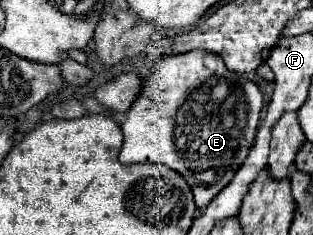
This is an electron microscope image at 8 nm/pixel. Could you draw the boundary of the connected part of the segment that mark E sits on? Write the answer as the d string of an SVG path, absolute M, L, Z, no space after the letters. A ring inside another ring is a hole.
M202 49L180 55L164 55L156 63L152 75L142 79L142 91L126 113L126 121L122 123L124 145L118 159L122 163L160 163L178 171L192 187L196 205L204 207L214 195L218 195L218 191L222 191L222 187L226 187L226 183L230 183L234 171L238 171L238 167L244 163L254 143L254 133L262 107L264 99L256 83L250 81L246 75L234 75L232 71L228 71L220 55ZM222 79L228 83L230 93L228 97L218 99L214 97L214 89L220 85Z

